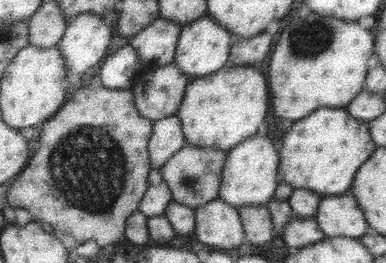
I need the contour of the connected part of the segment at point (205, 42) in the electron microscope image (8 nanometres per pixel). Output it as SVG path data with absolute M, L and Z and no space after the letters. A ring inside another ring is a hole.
M202 16L190 24L181 27L175 57L172 64L190 78L203 77L219 71L228 62L233 34L209 16Z

